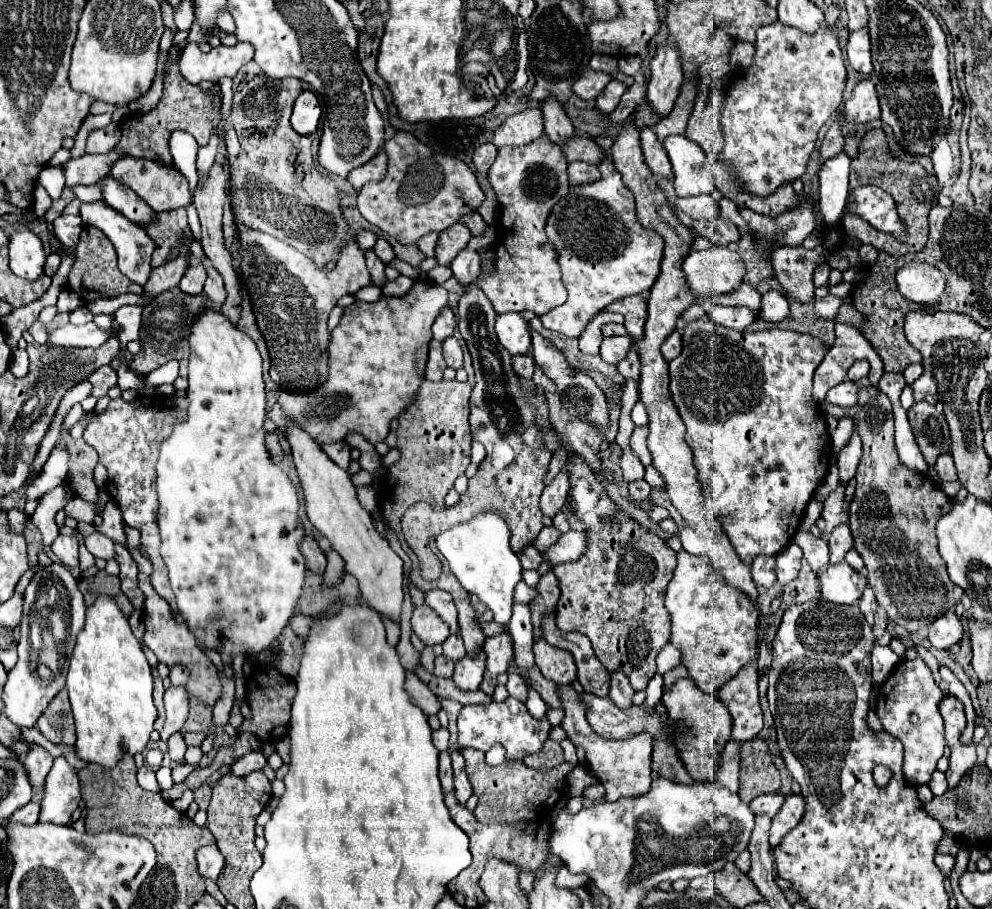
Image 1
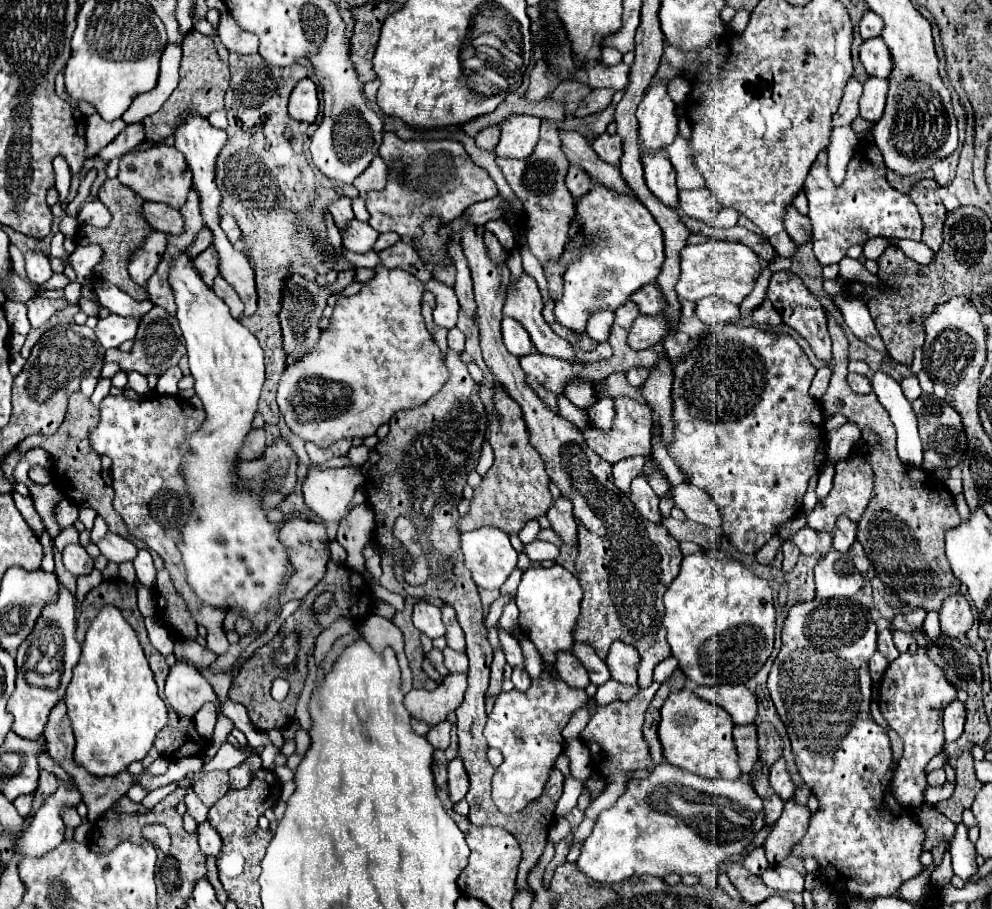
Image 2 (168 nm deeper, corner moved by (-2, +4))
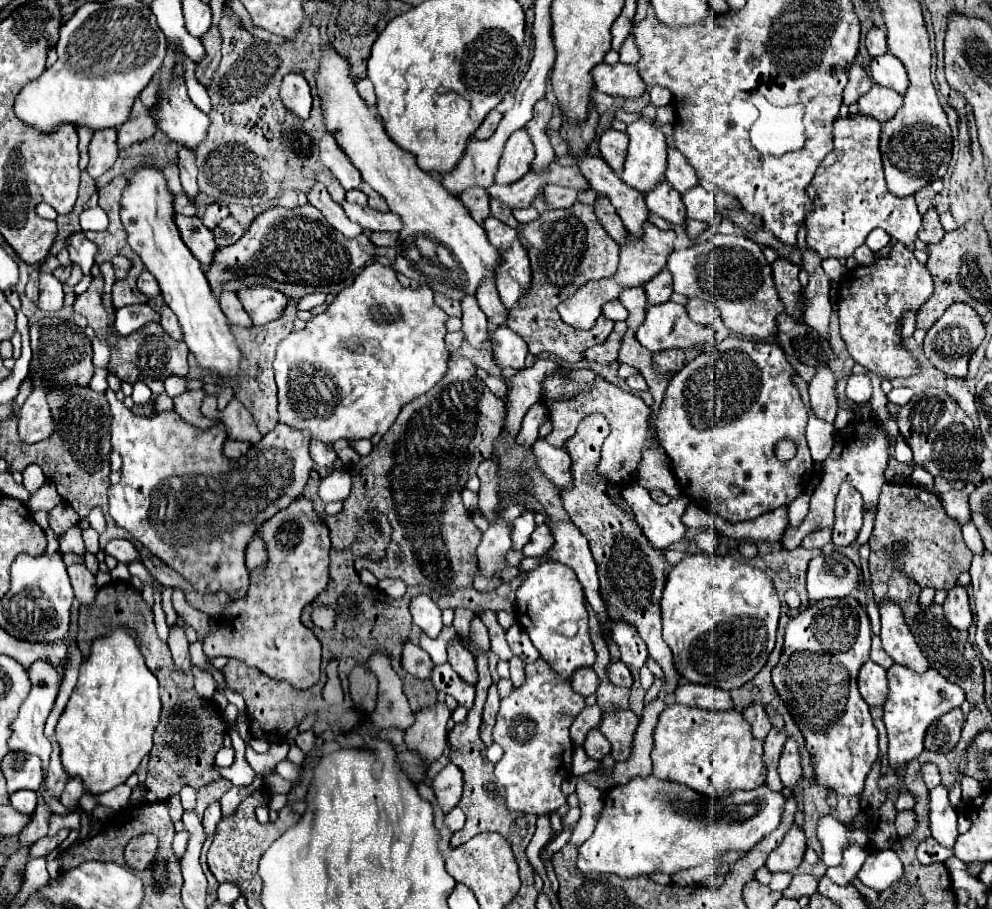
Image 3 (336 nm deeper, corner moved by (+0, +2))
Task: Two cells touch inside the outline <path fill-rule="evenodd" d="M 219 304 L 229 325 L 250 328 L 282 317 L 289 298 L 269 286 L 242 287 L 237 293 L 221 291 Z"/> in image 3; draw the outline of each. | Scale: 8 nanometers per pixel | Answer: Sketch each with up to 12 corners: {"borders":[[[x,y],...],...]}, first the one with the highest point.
{"borders":[[[263,284],[237,295],[255,325],[278,320],[289,302]],[[237,293],[218,297],[229,325],[255,326]]]}

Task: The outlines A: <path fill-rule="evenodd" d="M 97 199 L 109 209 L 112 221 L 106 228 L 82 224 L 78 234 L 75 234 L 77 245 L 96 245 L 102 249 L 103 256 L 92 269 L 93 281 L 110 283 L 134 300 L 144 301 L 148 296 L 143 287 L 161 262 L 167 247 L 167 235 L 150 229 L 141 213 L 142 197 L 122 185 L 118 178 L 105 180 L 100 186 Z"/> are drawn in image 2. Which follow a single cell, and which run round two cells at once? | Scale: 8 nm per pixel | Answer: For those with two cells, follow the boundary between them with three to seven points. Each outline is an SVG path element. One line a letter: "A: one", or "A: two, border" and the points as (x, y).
A: two, border (151, 229), (128, 255), (126, 261), (127, 272), (142, 287)

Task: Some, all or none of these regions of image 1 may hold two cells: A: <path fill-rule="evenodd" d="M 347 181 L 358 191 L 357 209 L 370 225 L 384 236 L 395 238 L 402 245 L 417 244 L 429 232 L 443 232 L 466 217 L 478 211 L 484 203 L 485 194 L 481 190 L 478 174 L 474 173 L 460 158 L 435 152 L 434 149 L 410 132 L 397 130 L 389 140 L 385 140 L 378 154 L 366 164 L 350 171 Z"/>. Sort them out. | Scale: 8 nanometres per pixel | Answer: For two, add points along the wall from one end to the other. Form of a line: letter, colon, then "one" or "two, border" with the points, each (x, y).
A: two, border (381, 148), (387, 161), (384, 177), (375, 181), (368, 181), (359, 191)

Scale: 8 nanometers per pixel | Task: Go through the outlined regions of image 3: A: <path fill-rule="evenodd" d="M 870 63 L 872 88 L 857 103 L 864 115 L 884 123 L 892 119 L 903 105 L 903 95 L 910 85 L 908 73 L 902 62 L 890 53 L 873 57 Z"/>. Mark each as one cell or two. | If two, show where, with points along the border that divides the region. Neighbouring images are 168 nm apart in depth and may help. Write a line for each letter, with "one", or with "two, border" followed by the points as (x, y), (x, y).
A: two, border (873, 83), (884, 85), (902, 95)

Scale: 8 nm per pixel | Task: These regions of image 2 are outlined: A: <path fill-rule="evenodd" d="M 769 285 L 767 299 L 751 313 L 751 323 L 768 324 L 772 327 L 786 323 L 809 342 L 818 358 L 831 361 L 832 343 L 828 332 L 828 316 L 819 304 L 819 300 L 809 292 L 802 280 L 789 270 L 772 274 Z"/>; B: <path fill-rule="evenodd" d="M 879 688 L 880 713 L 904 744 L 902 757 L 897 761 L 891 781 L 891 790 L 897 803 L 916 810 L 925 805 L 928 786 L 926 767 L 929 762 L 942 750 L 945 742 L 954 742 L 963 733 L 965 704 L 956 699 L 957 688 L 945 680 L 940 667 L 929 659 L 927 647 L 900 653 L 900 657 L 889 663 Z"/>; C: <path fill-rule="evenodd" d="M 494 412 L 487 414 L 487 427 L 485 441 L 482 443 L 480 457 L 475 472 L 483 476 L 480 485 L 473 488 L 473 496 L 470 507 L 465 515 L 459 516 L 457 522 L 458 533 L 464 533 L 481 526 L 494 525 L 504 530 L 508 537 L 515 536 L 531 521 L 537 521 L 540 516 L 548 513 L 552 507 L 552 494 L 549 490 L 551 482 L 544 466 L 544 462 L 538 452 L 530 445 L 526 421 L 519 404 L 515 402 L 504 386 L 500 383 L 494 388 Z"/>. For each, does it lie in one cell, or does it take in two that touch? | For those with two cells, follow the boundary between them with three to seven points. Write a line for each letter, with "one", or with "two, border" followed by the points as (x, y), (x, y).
A: two, border (766, 299), (772, 304), (783, 322)
B: two, border (956, 699), (950, 702), (942, 711), (942, 727), (945, 741)
C: two, border (485, 441), (491, 448), (493, 462), (483, 476)

